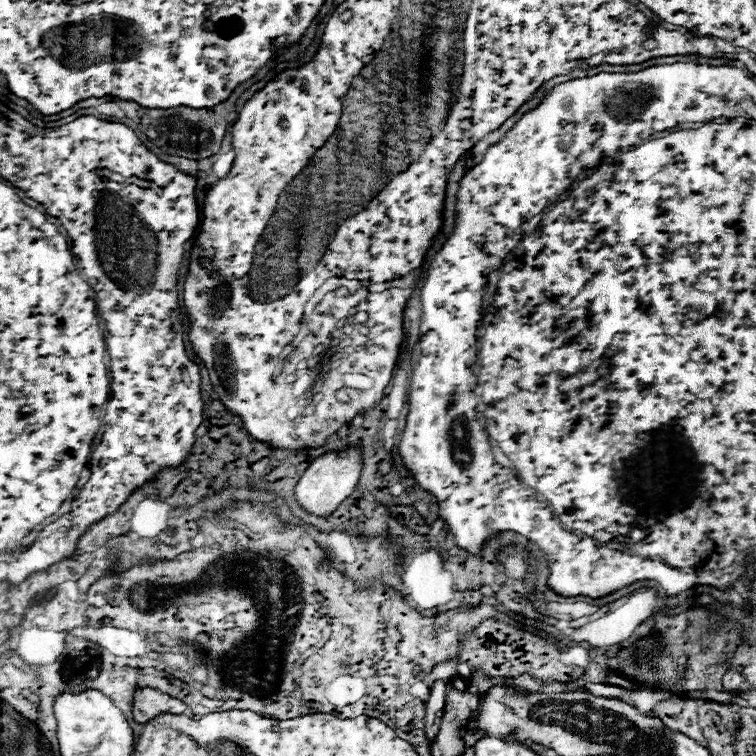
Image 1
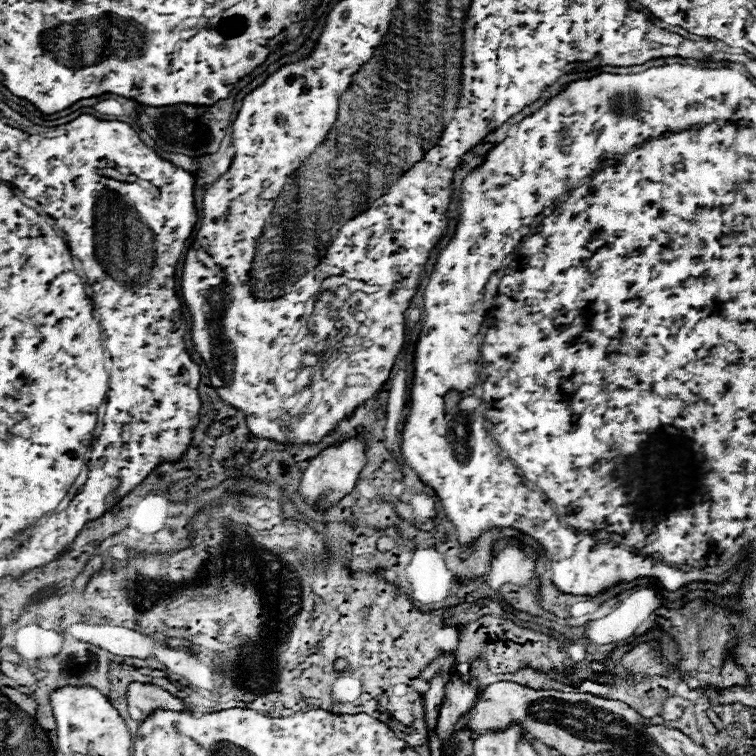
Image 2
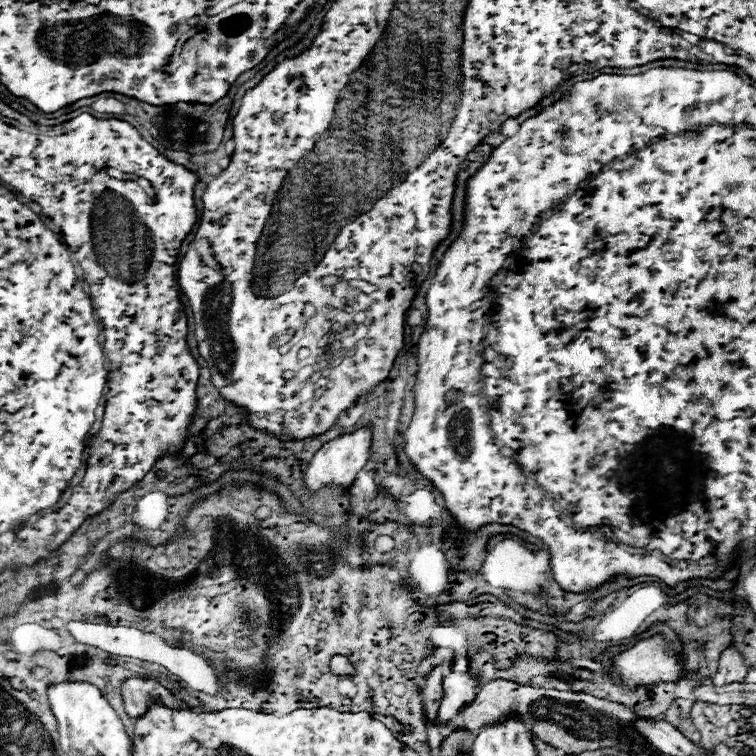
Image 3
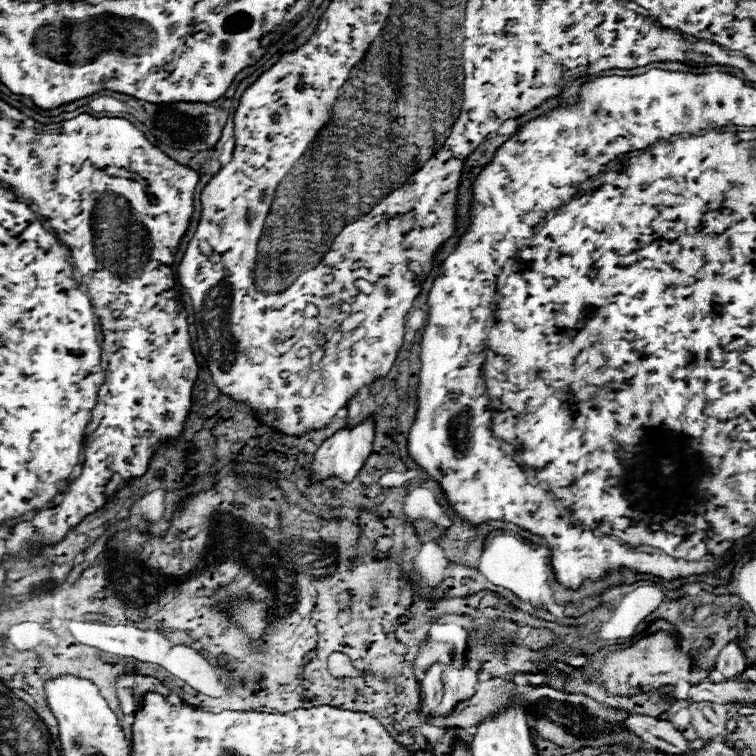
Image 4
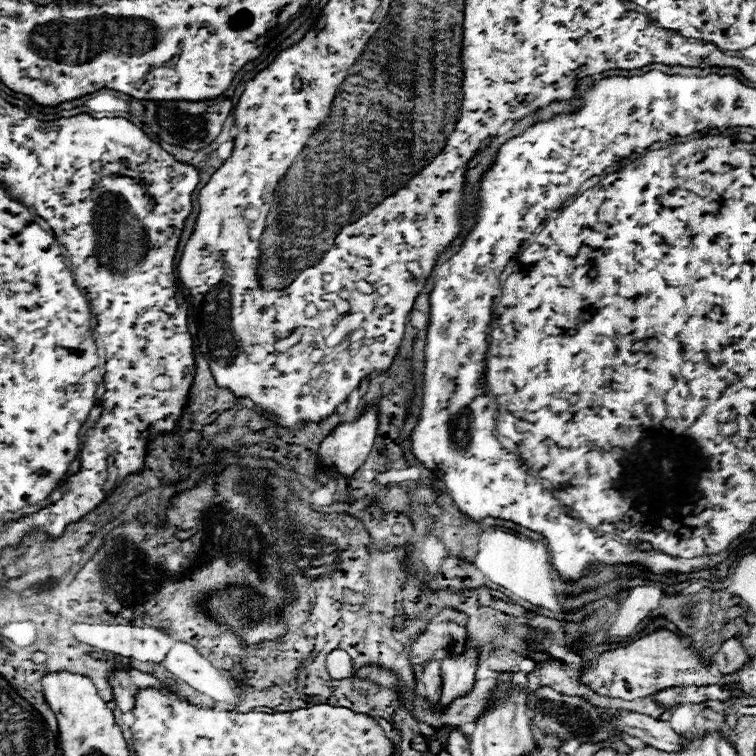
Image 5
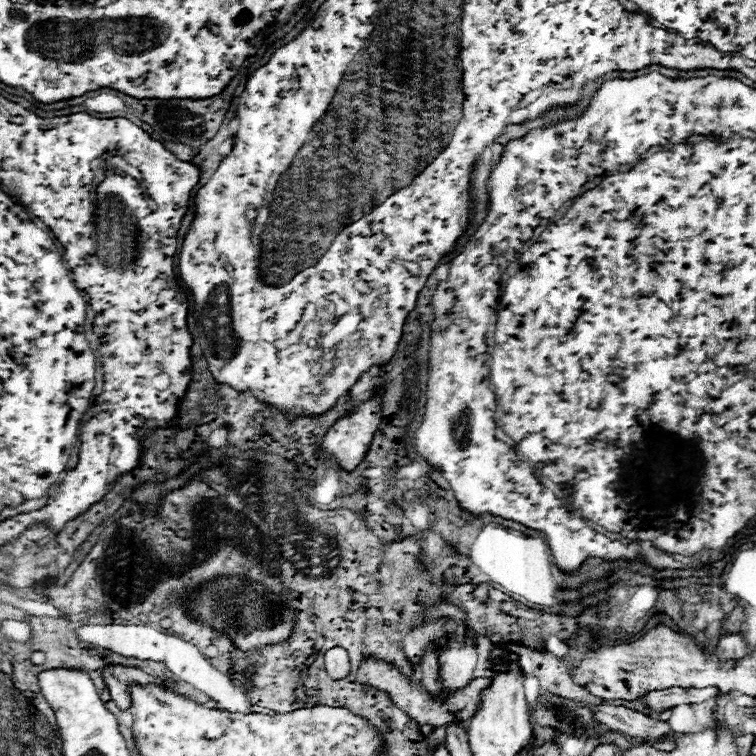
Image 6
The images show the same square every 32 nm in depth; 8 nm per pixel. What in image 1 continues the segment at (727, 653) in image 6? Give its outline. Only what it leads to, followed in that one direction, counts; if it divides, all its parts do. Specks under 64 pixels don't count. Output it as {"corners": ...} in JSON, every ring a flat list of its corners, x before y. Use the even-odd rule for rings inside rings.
{"corners":[[726,672,722,684,724,684,726,692,746,692,750,688,750,684,736,672]]}

